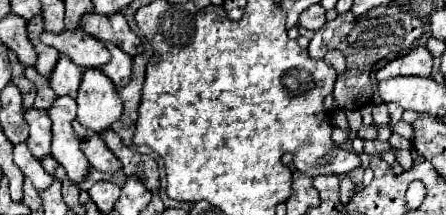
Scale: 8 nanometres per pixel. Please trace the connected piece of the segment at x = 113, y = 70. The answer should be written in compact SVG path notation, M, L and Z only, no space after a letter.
M110 50L112 58L106 66L102 66L102 72L118 86L126 86L132 78L132 56L124 54L122 50Z

